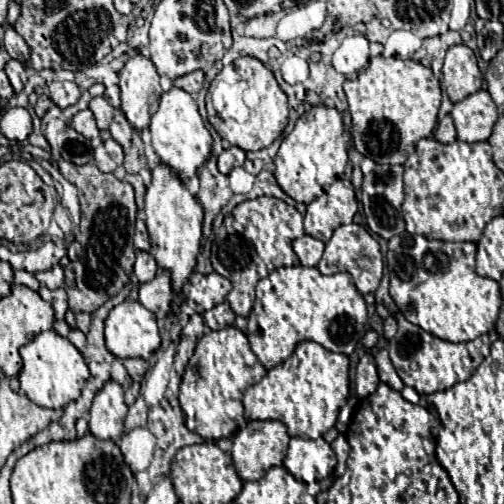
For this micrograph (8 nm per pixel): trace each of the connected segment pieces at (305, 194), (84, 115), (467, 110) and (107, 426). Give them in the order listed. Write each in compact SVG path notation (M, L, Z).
M313 106L297 120L291 134L287 134L281 142L281 148L274 159L273 174L277 178L277 184L295 202L309 204L311 200L319 198L323 190L327 190L343 174L350 140L351 135L343 128L341 114L335 108Z
M81 110L73 116L73 128L83 134L85 138L89 140L99 140L99 128L97 128L97 122L95 122L95 116L91 110Z
M479 90L465 100L457 102L451 110L451 118L457 128L457 140L461 142L485 142L491 136L497 122L497 108L487 90Z
M107 380L105 386L93 398L89 410L89 430L101 440L119 440L123 434L123 420L127 404L123 400L123 388L115 380Z

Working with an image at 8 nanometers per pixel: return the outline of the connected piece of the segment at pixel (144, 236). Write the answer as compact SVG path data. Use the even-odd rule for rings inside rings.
M137 218L137 226L135 226L135 250L149 250L151 242L149 242L149 234L147 234L147 226L141 218Z

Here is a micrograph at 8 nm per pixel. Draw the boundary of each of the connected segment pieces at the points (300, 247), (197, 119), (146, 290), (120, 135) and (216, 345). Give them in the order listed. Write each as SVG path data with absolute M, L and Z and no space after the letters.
M307 234L293 242L293 250L303 266L317 266L317 262L323 256L323 248L325 248L325 244L321 240L307 236Z
M171 88L169 92L161 94L159 110L155 112L155 116L151 116L149 130L151 130L153 148L161 158L161 162L171 166L175 174L181 176L183 180L189 180L197 172L197 168L201 168L209 158L211 134L203 126L203 120L197 110L197 102L189 92L181 88Z
M161 270L153 280L147 284L141 284L139 288L139 302L149 308L157 320L163 320L171 308L173 302L173 284L169 270Z
M115 114L113 116L113 122L109 126L109 132L111 136L123 146L123 148L129 148L131 146L131 134L133 134L133 128L129 126L127 118L123 114Z
M227 326L217 332L207 332L197 342L179 386L179 402L185 426L205 440L231 436L245 422L241 404L243 392L249 386L257 384L265 374L267 370L249 348L249 340L241 330L237 330L235 326Z

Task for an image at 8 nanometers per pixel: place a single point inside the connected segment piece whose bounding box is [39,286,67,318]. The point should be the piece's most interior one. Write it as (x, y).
(58, 298)

